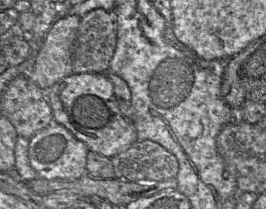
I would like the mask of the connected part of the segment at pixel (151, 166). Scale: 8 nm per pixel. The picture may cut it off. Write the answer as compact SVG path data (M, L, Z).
M137 140L111 158L115 178L127 181L162 181L176 178L177 158L157 142Z

